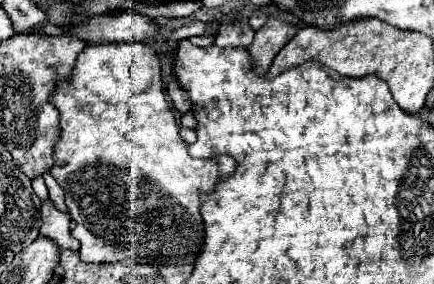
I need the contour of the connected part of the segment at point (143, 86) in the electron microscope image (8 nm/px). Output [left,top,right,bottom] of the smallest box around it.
[51,41,235,265]

